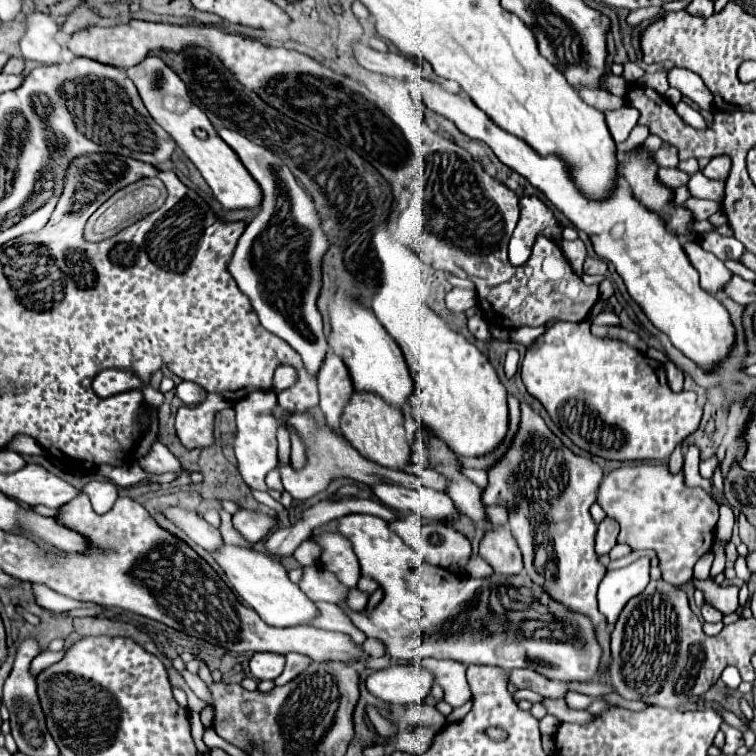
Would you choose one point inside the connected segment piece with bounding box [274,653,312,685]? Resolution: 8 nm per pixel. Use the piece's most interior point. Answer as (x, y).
(295, 663)

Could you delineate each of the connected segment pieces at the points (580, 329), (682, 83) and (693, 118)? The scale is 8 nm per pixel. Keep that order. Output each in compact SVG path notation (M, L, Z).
M556 321L550 325L550 329L546 329L546 333L542 333L526 351L524 361L522 361L522 381L528 389L530 395L534 395L536 399L540 399L540 403L546 407L548 415L552 417L552 421L562 429L562 433L566 437L572 439L574 445L578 445L580 449L596 455L596 457L604 457L604 459L614 459L614 461L642 461L642 459L650 459L650 461L666 461L670 457L670 453L688 437L692 435L700 421L702 421L702 407L698 405L698 397L694 391L682 391L682 393L674 393L668 383L666 383L666 373L664 373L664 365L646 357L644 353L640 353L634 347L628 347L626 343L618 341L618 339L602 339L602 337L594 337L588 331L588 321L582 323L564 323L564 321Z
M670 69L668 81L670 87L676 87L682 95L690 97L700 109L712 111L712 93L708 93L708 87L704 85L704 81L700 81L700 75L688 69Z
M680 101L680 103L678 103L674 109L676 109L676 113L680 115L680 119L682 119L686 125L690 125L692 129L702 131L702 129L706 127L706 123L704 123L702 115L700 115L696 109L692 109L690 105L686 105L684 101Z

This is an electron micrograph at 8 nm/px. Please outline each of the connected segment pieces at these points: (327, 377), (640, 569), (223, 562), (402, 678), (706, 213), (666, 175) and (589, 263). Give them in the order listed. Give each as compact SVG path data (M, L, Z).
M332 353L326 355L318 371L318 389L320 389L320 409L326 415L326 423L340 435L342 433L340 415L354 393L352 379L348 375L348 369L342 365L340 357Z
M640 557L628 567L612 569L604 575L598 587L598 609L608 625L616 623L620 609L628 599L642 593L650 581L650 557Z
M224 545L220 551L212 555L224 569L237 595L260 615L264 623L272 627L296 627L296 625L310 625L316 619L318 615L316 603L308 599L308 595L288 579L288 571L274 557L234 545Z
M418 663L392 665L366 679L366 689L390 705L416 705L428 697L430 687L432 675Z
M690 197L686 203L684 203L686 209L690 209L694 213L694 219L708 219L710 215L714 215L716 211L720 211L720 203L716 201L704 201L704 199L696 199L696 197Z
M660 167L660 169L658 169L658 175L660 175L660 181L662 181L664 185L670 185L670 189L676 189L676 187L686 185L686 183L690 181L690 175L684 173L684 171L680 171L678 167L674 167L674 169Z
M586 257L584 261L584 273L586 275L606 275L608 265L604 259L594 259L594 257Z

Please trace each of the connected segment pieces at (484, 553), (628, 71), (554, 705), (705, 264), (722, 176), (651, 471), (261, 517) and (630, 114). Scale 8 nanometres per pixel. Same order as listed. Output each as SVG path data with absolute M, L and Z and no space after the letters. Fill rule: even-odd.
M500 525L496 533L484 535L480 541L480 557L498 575L516 575L522 571L522 555L510 529Z
M628 61L628 63L624 63L624 73L622 75L624 75L626 81L634 83L634 81L638 81L638 77L644 77L644 71L636 63Z
M544 697L542 699L542 705L546 707L548 713L556 715L560 721L576 721L576 723L584 723L584 721L590 721L594 715L586 713L586 711L574 711L570 709L562 699L550 699L550 697Z
M698 243L684 245L684 251L688 253L688 259L696 267L696 271L700 273L700 287L712 295L720 295L734 277L732 271L728 271L722 261L718 261L712 253L704 251Z
M714 157L710 159L710 163L702 169L702 173L708 179L718 179L718 181L726 181L728 177L728 157Z
M648 462L630 463L610 471L598 489L598 503L606 511L608 517L620 523L618 543L626 543L632 549L656 549L662 569L662 579L672 585L682 585L692 579L694 563L710 551L714 541L714 527L718 521L718 503L700 487L686 487L682 473L670 475L668 465L664 463L652 464Z
M240 507L238 513L234 513L234 527L250 541L250 543L258 543L262 541L266 535L270 535L270 531L276 525L276 519L272 515L266 513L258 513L252 509L244 509Z
M628 103L620 109L605 111L604 114L607 127L616 143L626 141L628 133L640 119L639 111L634 107L628 107Z

